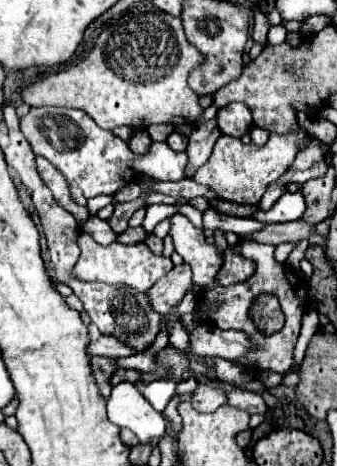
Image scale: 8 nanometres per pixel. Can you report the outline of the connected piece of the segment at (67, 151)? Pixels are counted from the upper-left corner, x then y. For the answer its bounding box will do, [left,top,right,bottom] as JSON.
[20,106,186,198]

